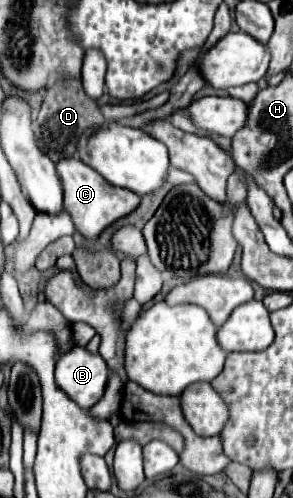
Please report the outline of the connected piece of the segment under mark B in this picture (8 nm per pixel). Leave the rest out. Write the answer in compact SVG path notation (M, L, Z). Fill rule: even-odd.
M81 346L61 354L55 364L55 382L81 408L91 408L105 392L109 368L99 354L91 354Z

